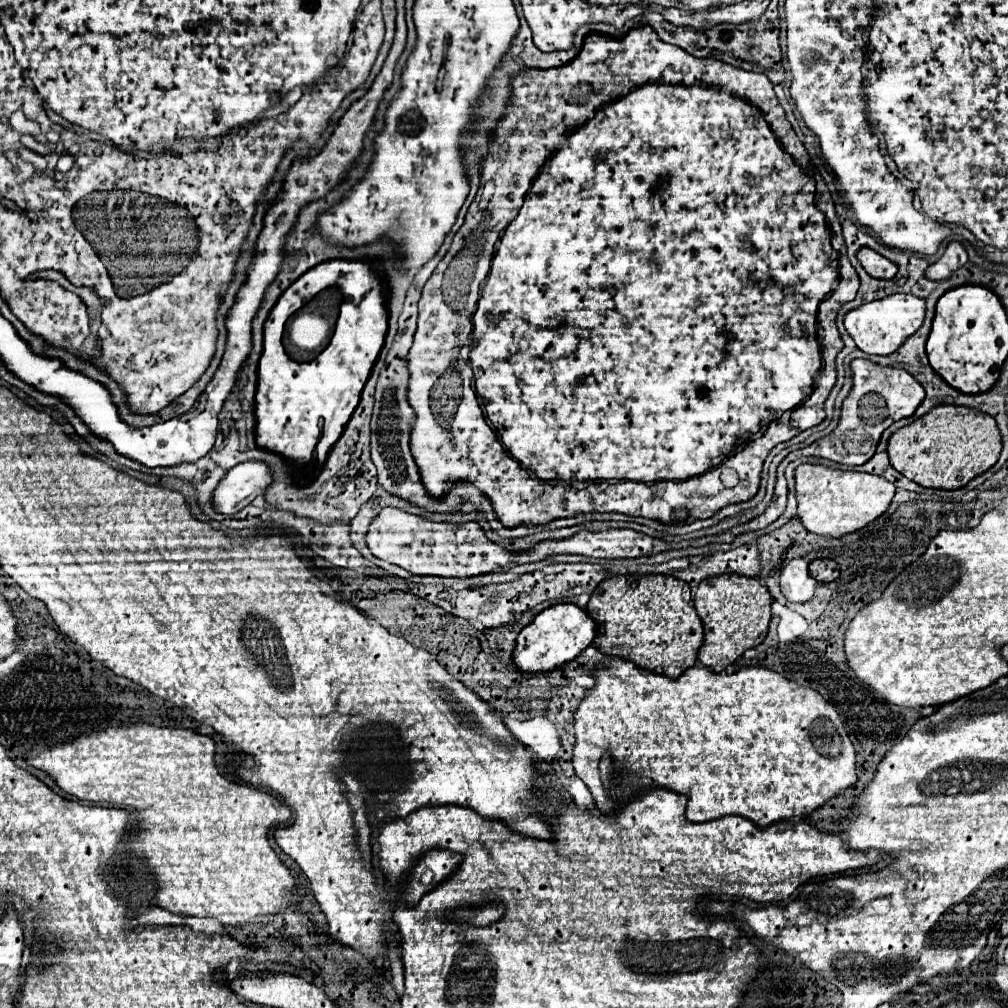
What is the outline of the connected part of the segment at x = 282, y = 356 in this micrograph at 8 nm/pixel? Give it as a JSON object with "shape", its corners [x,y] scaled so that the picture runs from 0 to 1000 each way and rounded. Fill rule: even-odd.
{"shape":[[[331,256],[317,260],[306,272],[300,272],[276,298],[266,313],[262,327],[262,349],[256,363],[256,387],[254,387],[254,429],[256,438],[264,446],[274,446],[288,454],[302,472],[296,478],[308,478],[325,446],[337,435],[345,415],[357,399],[359,385],[365,371],[381,343],[385,329],[385,286],[371,258],[341,258]],[[315,290],[327,292],[327,302],[337,302],[335,317],[325,343],[308,359],[294,359],[286,353],[280,333],[282,323],[290,310],[296,310]]]}

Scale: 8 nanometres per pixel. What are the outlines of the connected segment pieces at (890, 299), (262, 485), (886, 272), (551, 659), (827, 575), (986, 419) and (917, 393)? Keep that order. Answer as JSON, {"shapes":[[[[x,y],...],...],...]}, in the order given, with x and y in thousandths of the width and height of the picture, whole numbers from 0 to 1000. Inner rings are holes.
{"shapes":[[[[885,292],[875,298],[867,298],[843,308],[837,313],[837,323],[849,343],[859,351],[885,351],[895,343],[895,339],[905,333],[917,319],[917,298],[903,292]]],[[[246,456],[234,460],[212,486],[212,504],[218,510],[234,510],[270,480],[270,466],[264,458]]],[[[853,246],[851,248],[851,258],[857,264],[857,268],[865,274],[865,276],[887,276],[889,272],[889,262],[885,262],[881,256],[877,256],[871,250],[865,250],[863,246]]],[[[554,597],[532,609],[532,613],[514,629],[510,657],[518,667],[546,667],[560,657],[569,655],[591,631],[591,617],[583,607],[567,597]]],[[[810,554],[804,558],[804,569],[812,575],[812,577],[825,577],[831,573],[833,563],[829,562],[827,556],[823,554]]],[[[933,401],[909,415],[903,423],[889,427],[881,437],[883,460],[901,476],[933,486],[956,484],[964,474],[976,470],[992,454],[994,437],[984,413],[966,405]]],[[[845,357],[843,365],[847,381],[835,399],[831,423],[821,433],[810,437],[800,444],[794,444],[798,446],[796,452],[813,452],[839,462],[853,462],[865,454],[875,429],[893,415],[905,413],[917,397],[917,385],[899,367],[873,363],[863,357]]]]}

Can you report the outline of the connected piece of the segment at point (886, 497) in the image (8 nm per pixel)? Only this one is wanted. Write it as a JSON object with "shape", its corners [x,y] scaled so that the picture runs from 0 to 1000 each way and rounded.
{"shape":[[[796,460],[788,466],[790,476],[790,496],[792,496],[792,514],[798,524],[821,532],[833,534],[841,528],[853,526],[861,518],[869,516],[877,506],[881,506],[889,482],[875,472],[847,466],[831,466],[813,460]]]}

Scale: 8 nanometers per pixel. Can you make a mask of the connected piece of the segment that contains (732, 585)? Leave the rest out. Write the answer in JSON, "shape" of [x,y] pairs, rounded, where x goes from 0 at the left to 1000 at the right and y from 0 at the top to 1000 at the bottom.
{"shape":[[[714,569],[696,575],[688,589],[688,603],[698,619],[698,639],[692,647],[692,655],[704,665],[716,667],[720,661],[728,659],[730,653],[734,653],[742,643],[756,639],[766,613],[764,599],[766,591],[762,583],[750,573]]]}

